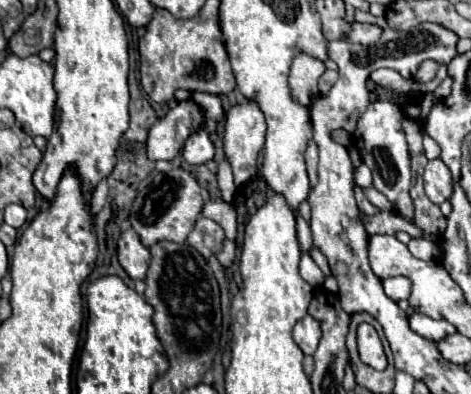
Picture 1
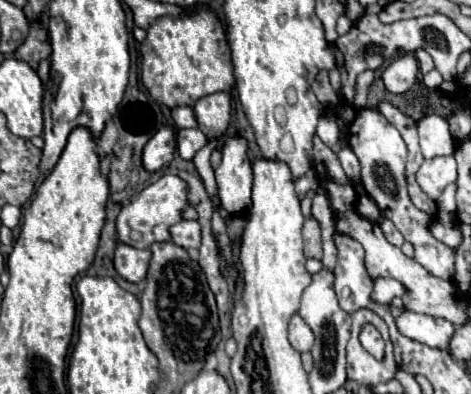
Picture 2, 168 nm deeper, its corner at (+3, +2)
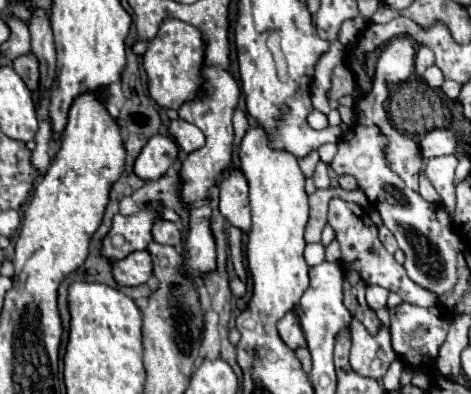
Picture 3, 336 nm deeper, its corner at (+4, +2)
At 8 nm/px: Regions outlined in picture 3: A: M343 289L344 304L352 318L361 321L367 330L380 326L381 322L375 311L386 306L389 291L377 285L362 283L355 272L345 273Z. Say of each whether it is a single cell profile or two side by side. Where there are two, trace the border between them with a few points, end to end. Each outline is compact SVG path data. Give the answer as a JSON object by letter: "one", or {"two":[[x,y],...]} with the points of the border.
{"A":{"two":[[366,285],[365,300],[374,311]]}}

